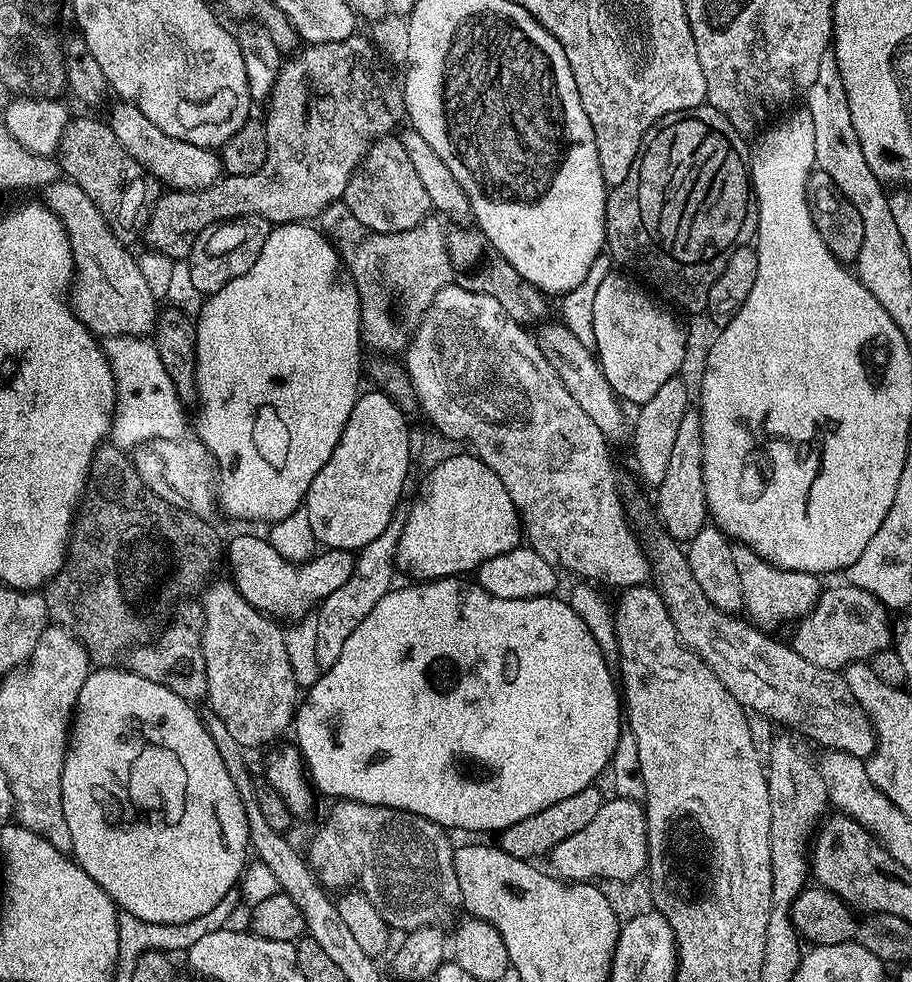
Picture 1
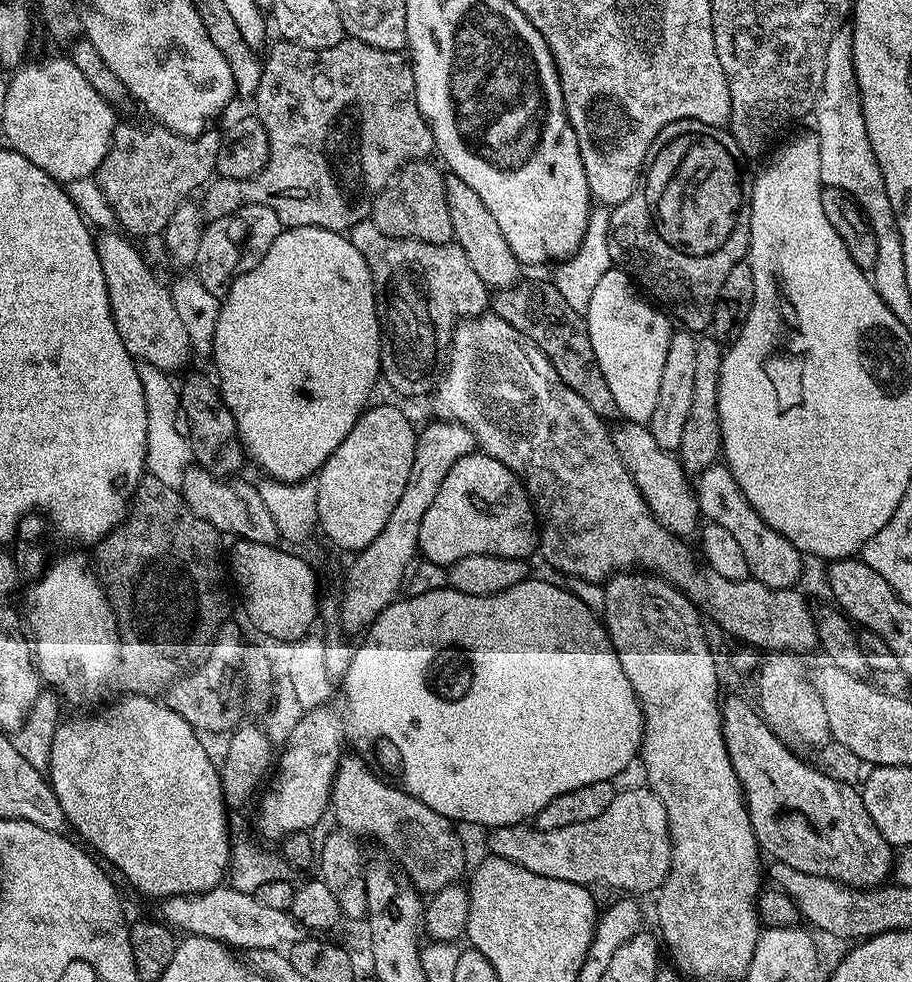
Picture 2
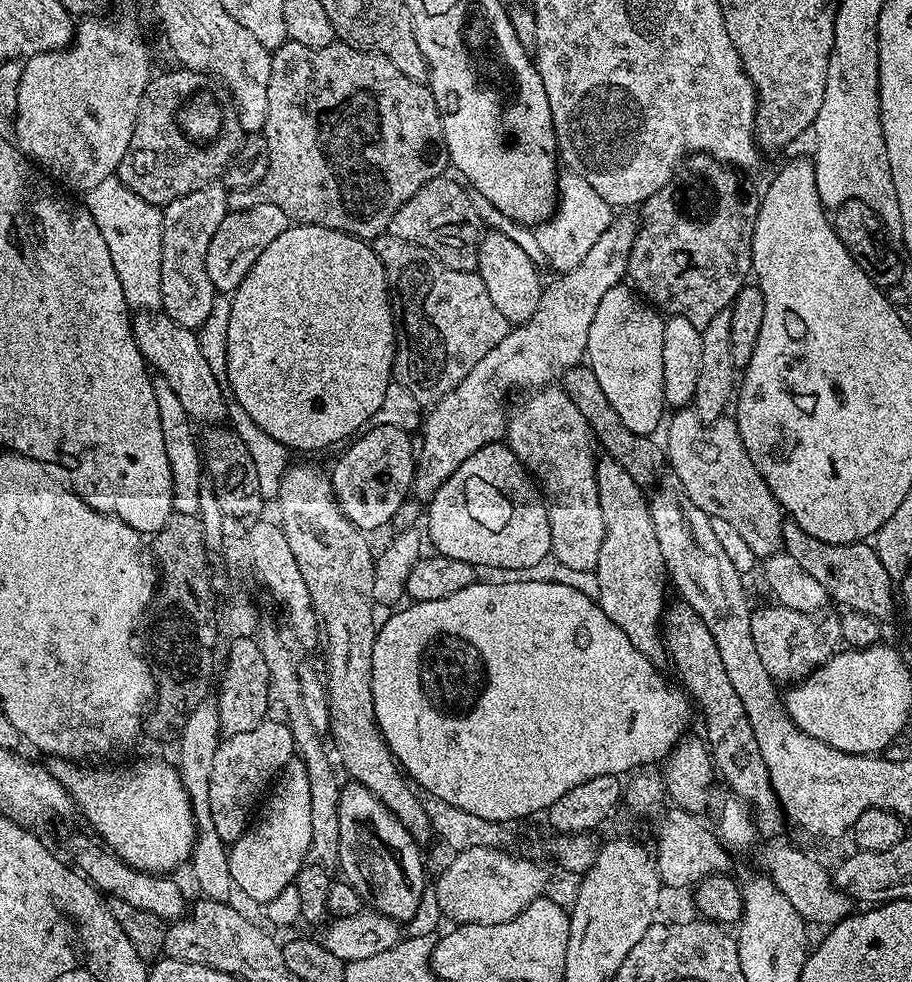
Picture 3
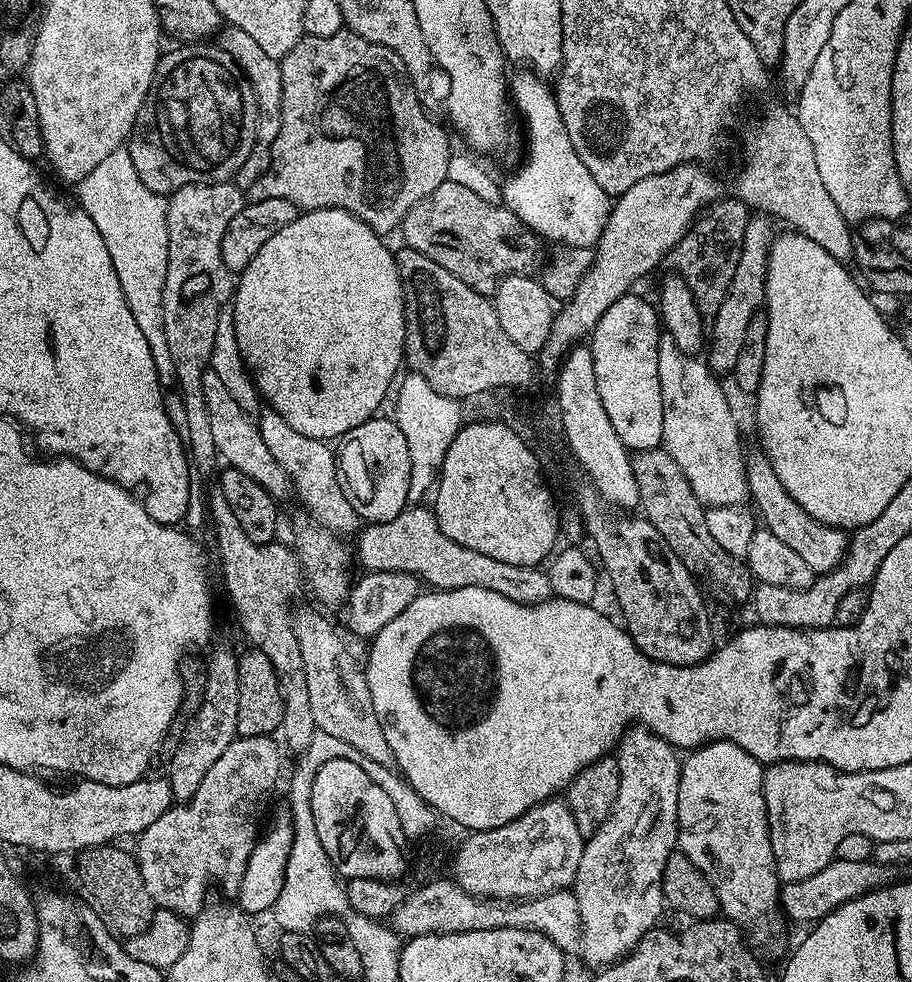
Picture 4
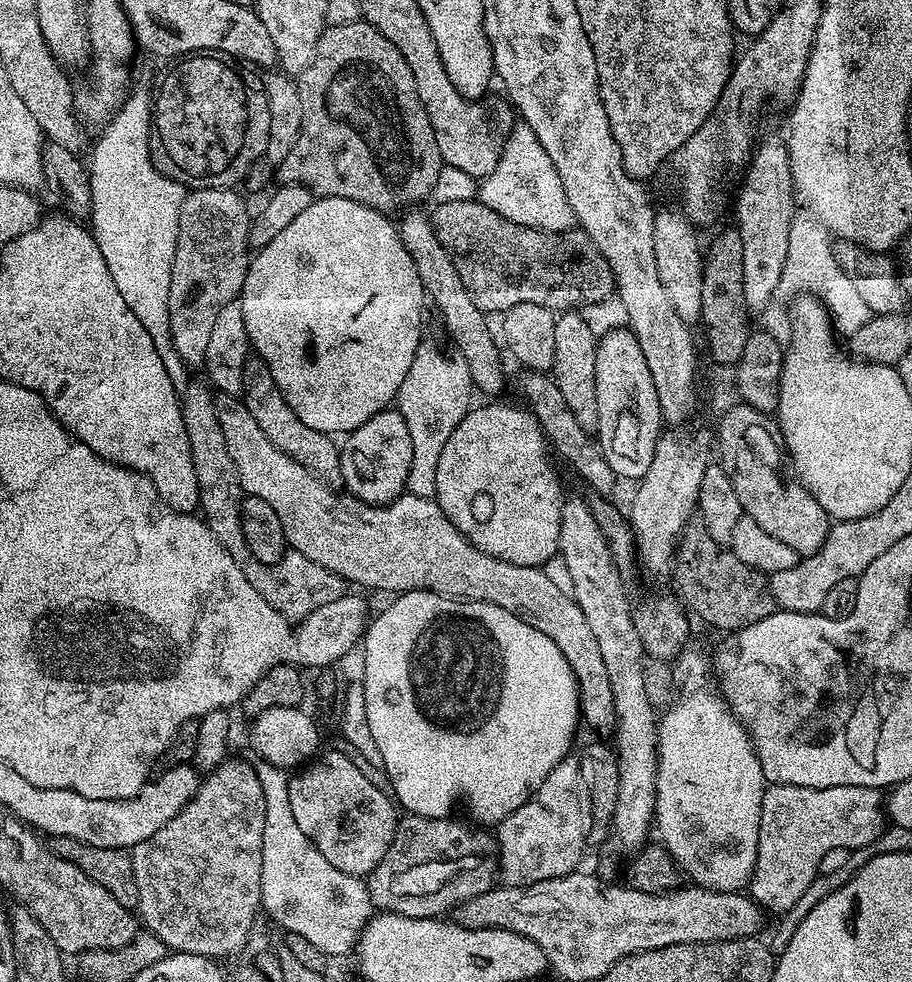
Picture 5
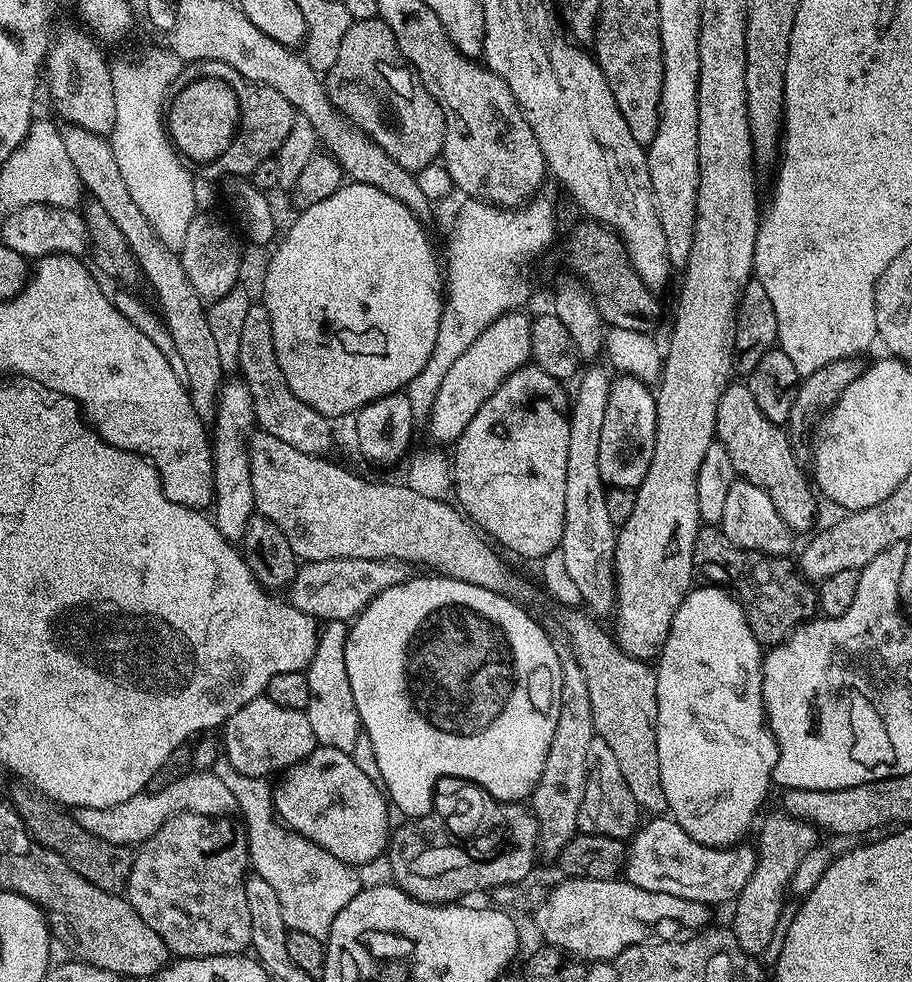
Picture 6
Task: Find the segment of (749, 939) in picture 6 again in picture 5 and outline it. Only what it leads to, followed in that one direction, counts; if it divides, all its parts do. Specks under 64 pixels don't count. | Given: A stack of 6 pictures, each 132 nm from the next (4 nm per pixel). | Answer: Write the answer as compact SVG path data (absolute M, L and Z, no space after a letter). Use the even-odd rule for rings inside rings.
M789 784L765 787L758 830L758 858L750 881L752 899L769 913L790 911L811 890L822 858L826 858L829 850L864 848L875 842L884 824L886 812L878 788L807 788Z

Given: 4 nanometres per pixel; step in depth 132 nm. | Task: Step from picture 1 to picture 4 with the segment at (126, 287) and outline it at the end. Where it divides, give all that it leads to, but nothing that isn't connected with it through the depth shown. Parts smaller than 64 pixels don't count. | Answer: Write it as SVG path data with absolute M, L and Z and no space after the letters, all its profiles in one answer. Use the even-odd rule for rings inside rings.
M208 370L204 373L203 384L211 433L214 434L214 444L219 452L219 459L227 467L236 468L242 474L246 474L246 478L254 478L254 482L258 482L258 486L262 486L262 490L271 494L273 500L283 502L287 496L291 497L293 491L290 478L286 474L286 470L282 470L282 466L278 466L274 454L270 454L270 450L266 450L266 442L262 442L262 434L254 423L253 417L247 416L242 410L242 406L238 406L238 402L234 402L234 397L226 391L226 386L222 386L218 374Z

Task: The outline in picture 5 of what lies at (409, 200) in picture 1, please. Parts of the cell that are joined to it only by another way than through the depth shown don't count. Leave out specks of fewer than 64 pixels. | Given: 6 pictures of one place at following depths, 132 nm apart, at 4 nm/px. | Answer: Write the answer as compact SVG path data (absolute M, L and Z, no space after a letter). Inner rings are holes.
M476 198L466 202L436 204L434 210L436 212L431 213L431 218L438 242L442 242L452 255L454 266L458 266L458 274L462 278L462 286L466 286L470 298L485 314L503 314L522 302L534 302L534 306L546 306L560 314L586 304L601 304L613 295L616 278L610 270L610 262L602 258L602 250L598 250L598 246L594 246L592 239L579 227L551 232L522 226L518 222L510 222L510 218L502 218L502 214L490 210Z

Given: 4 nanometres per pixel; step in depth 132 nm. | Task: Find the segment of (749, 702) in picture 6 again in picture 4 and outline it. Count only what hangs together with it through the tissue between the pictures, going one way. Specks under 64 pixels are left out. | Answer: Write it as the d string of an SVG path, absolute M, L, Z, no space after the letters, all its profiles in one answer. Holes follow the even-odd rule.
M713 740L711 744L703 744L701 748L689 751L687 756L680 766L680 789L678 790L678 830L680 832L676 836L679 851L684 852L686 858L709 880L710 886L716 891L717 899L720 902L719 911L727 919L731 920L733 924L740 925L741 929L750 937L753 945L764 944L771 936L779 934L780 920L782 921L781 913L778 911L782 885L776 873L776 859L774 858L774 850L770 842L768 815L766 814L766 802L764 801L764 768L754 757L746 754L746 750L742 750L739 746L730 743L728 740Z

